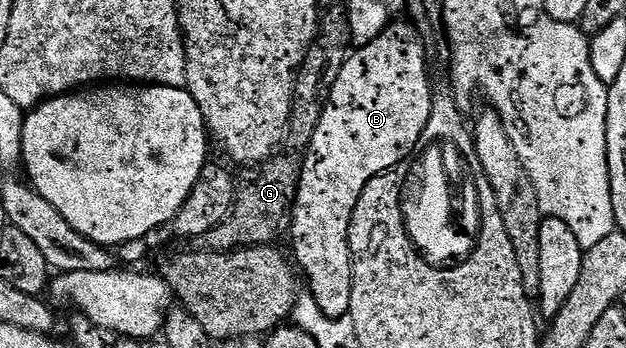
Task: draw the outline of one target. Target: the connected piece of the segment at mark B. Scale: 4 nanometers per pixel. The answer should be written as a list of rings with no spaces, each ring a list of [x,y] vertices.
[[[396,21],[394,24],[388,25],[382,34],[377,36],[377,40],[373,40],[369,44],[358,47],[343,63],[341,68],[341,76],[337,76],[337,84],[333,84],[333,92],[327,101],[327,107],[323,109],[321,120],[317,124],[317,132],[313,132],[313,140],[307,149],[307,157],[303,160],[303,171],[301,172],[301,184],[297,188],[297,196],[295,197],[295,209],[291,211],[291,229],[289,231],[289,239],[291,238],[291,246],[295,249],[293,253],[293,262],[301,271],[302,277],[305,279],[306,289],[313,296],[313,300],[317,300],[321,312],[325,312],[325,316],[330,318],[346,318],[351,312],[351,297],[353,296],[353,284],[351,283],[351,245],[349,244],[349,224],[353,212],[357,208],[357,200],[361,196],[361,192],[365,192],[365,188],[369,184],[369,180],[373,180],[378,174],[384,174],[387,170],[394,170],[403,162],[417,147],[424,141],[423,133],[429,124],[429,116],[431,115],[431,100],[433,97],[433,85],[427,79],[427,50],[423,47],[420,31],[416,29],[410,21]]]

